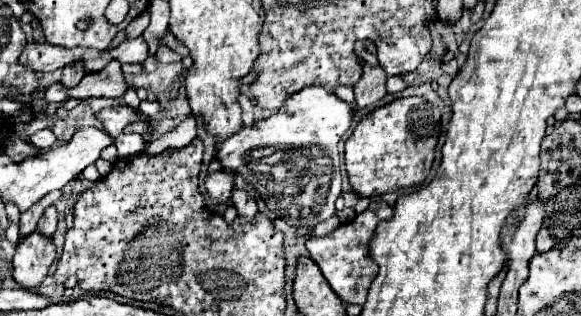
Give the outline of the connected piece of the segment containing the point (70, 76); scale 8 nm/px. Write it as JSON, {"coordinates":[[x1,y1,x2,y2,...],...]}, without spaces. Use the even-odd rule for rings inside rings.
{"coordinates":[[79,60,79,62,71,62,63,68,63,78,61,78,61,84,65,86,77,86,77,82,85,76,85,64]]}

